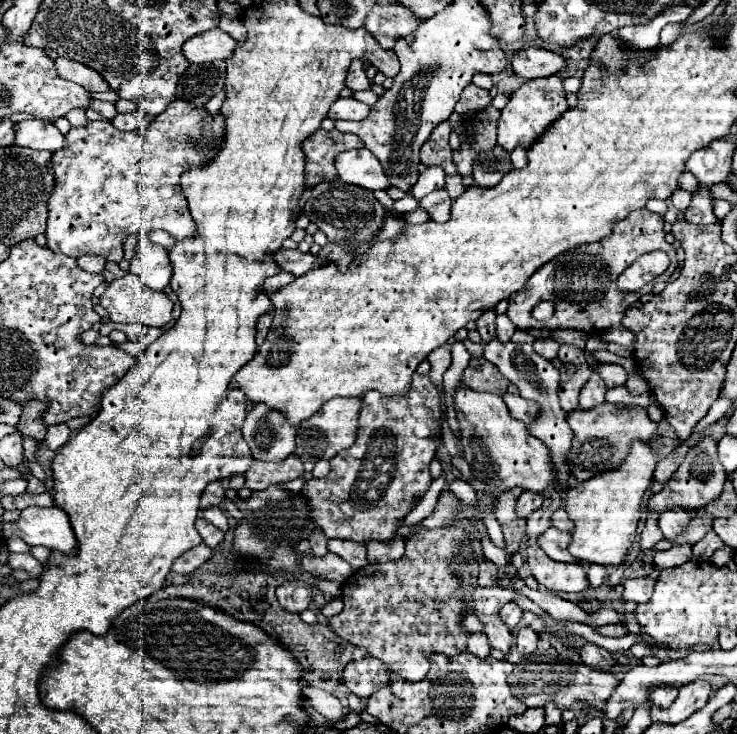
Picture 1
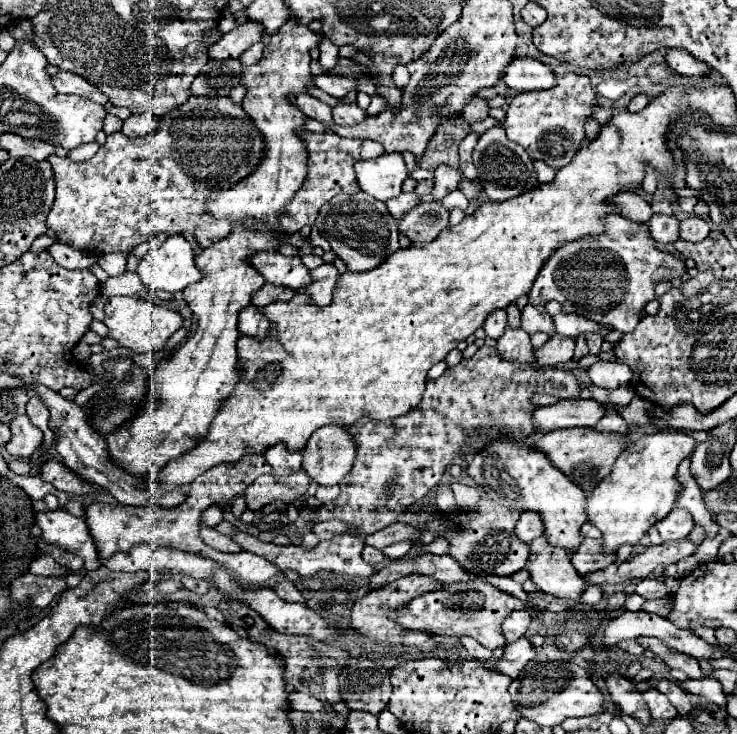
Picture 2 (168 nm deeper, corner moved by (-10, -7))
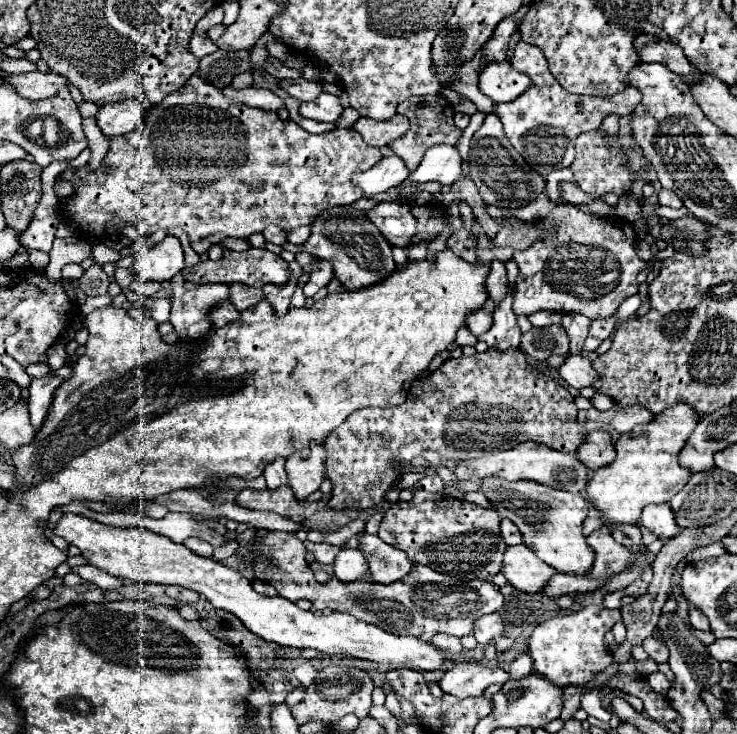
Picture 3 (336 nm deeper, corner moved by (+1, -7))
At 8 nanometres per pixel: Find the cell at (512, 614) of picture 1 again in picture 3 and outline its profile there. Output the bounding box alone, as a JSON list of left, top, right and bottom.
[473,613,505,645]

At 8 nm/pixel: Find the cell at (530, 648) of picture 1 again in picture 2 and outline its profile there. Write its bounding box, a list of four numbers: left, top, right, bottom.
[494,637,536,679]

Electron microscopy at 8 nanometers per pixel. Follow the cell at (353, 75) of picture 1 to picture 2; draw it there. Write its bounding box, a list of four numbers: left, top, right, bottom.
[314,75,356,99]

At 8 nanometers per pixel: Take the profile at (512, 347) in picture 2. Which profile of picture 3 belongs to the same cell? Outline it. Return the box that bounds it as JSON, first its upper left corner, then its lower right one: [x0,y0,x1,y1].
[479,291,521,351]

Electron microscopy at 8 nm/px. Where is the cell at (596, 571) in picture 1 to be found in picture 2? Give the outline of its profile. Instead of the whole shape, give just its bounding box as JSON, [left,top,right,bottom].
[580,585,602,605]

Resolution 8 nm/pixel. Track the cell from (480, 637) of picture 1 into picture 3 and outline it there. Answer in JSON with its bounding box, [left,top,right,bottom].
[431,633,463,657]

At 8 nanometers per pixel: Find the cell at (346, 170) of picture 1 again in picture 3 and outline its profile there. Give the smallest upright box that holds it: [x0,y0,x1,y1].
[351,155,409,197]

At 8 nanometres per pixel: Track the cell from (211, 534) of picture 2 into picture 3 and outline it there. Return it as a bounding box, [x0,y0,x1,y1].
[183,537,213,557]

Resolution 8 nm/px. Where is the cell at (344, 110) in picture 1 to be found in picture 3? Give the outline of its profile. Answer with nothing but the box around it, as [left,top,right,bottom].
[299,93,343,123]

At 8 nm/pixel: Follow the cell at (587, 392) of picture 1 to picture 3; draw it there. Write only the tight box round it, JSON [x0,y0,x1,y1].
[577,431,615,469]

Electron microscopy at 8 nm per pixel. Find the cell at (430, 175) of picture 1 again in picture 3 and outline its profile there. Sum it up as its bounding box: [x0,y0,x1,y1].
[411,145,461,189]

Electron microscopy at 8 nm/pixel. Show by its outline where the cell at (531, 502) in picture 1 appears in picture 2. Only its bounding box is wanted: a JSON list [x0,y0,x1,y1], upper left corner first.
[516,511,544,543]

